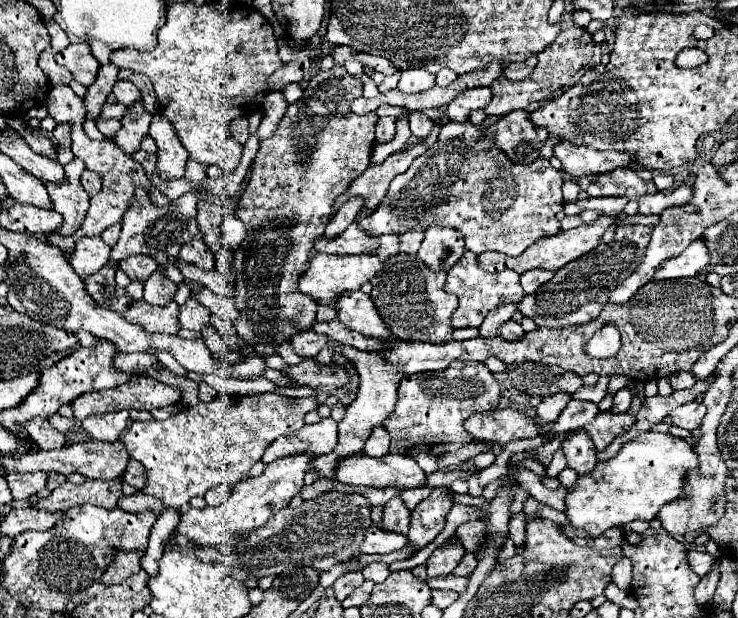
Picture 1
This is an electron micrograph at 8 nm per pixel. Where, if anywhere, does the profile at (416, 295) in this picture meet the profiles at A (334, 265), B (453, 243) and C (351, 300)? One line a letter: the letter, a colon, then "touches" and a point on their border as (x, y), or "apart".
A: touches (377, 273)
B: touches (427, 266)
C: touches (380, 315)

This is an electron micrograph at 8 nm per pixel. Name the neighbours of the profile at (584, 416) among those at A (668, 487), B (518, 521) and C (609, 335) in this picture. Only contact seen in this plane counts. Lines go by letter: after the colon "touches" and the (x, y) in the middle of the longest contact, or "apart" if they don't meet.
A: apart
B: apart
C: apart

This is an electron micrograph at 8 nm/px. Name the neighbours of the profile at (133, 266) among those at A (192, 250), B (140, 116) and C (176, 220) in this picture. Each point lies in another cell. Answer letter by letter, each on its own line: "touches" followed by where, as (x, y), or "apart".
A: apart
B: apart
C: touches (139, 253)

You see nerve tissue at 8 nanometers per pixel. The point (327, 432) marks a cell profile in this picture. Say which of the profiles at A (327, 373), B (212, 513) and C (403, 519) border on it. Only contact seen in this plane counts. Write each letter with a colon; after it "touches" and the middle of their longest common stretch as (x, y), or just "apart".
A: apart
B: touches (291, 455)
C: apart

